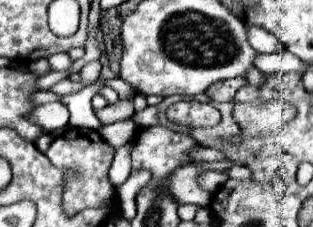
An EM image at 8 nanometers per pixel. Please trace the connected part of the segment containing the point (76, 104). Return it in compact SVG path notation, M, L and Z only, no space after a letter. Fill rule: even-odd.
M99 76L99 80L95 80L93 84L89 84L87 88L83 88L77 94L71 96L63 96L61 102L69 108L71 112L71 126L83 126L83 128L93 128L93 130L101 130L103 124L97 120L93 106L91 106L91 98L105 86L105 78Z

